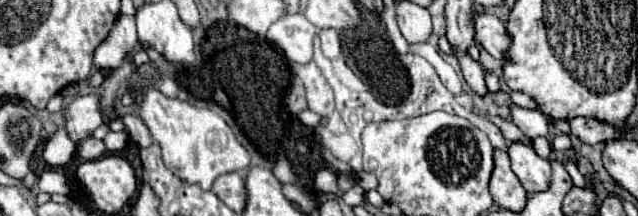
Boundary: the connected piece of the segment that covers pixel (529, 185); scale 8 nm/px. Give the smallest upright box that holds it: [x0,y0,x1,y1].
[507,141,551,193]

